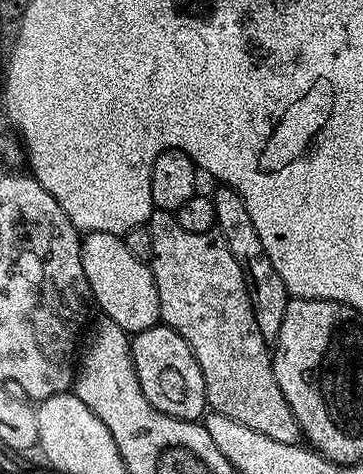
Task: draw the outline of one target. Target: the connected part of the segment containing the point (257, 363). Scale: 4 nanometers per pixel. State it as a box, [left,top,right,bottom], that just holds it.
[147,209,302,444]

